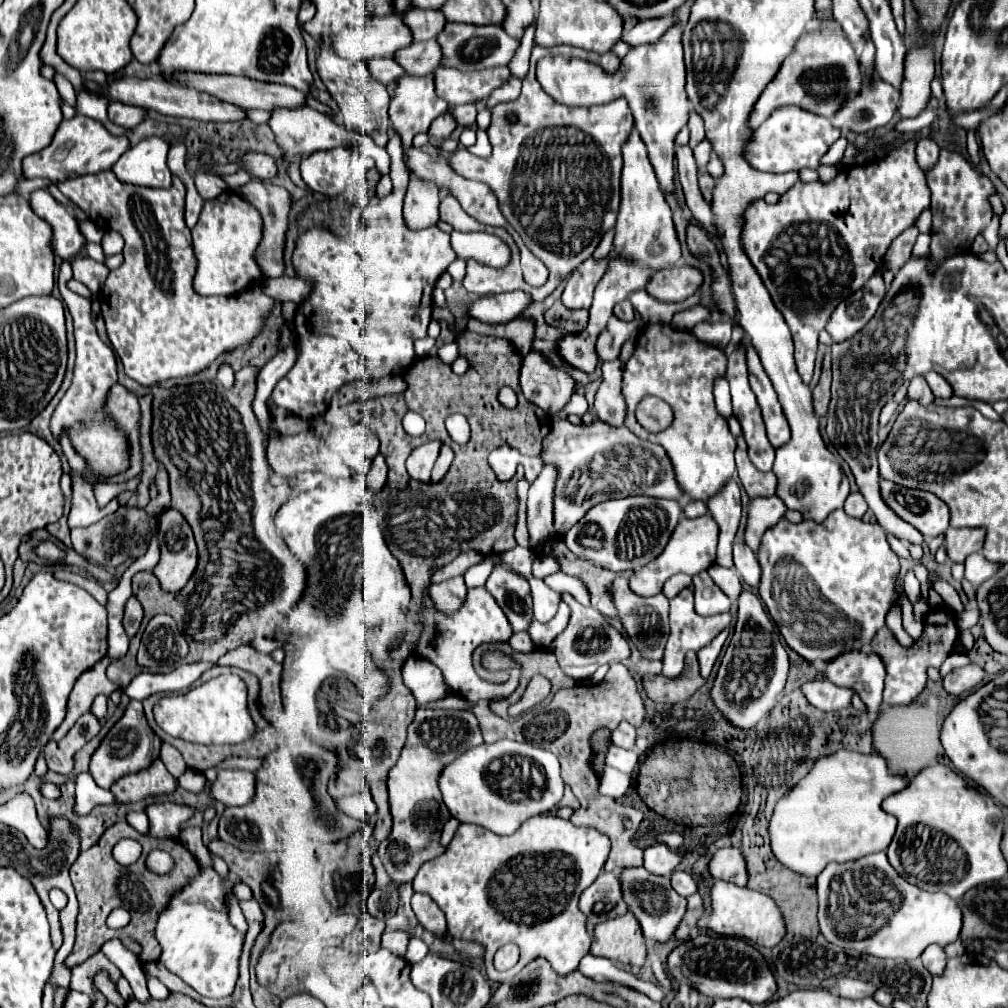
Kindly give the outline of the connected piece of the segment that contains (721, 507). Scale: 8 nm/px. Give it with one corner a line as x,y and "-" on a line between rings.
730,481
716,497
708,499
708,513
720,527
718,557
716,563
723,567
733,566
732,543
740,523
740,489
736,481

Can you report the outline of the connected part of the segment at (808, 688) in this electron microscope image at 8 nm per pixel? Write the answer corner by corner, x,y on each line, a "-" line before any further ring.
808,681
800,687
810,705
820,711
838,711
850,705
852,689
838,687
830,681

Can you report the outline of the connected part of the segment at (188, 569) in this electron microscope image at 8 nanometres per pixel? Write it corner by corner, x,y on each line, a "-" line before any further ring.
164,511
158,527
160,561
154,575
168,593
178,593
186,587
196,569
196,543
192,529
180,511

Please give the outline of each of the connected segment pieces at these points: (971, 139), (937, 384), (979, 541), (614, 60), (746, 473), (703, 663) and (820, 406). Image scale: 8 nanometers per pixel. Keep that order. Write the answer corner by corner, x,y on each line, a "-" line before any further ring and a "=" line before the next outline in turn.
968,130
967,131
967,151
970,155
970,160
974,165
979,164
980,157
979,157
979,144
976,137
975,131
=
928,371
924,377
926,377
936,399
950,399
952,397
952,387
948,387
948,381
944,377
936,375
936,371
=
954,529
946,531
946,555
952,563
964,563
968,555
978,553
984,545
984,529
=
590,53
590,61
592,61
592,63
598,63
600,67
604,67
604,71
608,71
608,73
614,73
616,67
620,65
620,59
618,59
616,55
612,55
612,53
608,53
608,55
=
736,437
736,469
738,469
738,475
740,475
740,481
746,489
746,493
750,497
770,497
774,495
776,491
776,475
772,471
768,473
762,473
758,471
748,455
746,455
746,441
744,437
=
722,631
710,645
702,647
696,653
698,655
698,663
700,663
700,675
704,675
704,679
710,675
710,671
712,671
716,659
718,659
718,655
720,655
720,651
722,651
722,645
724,645
726,637
728,637
728,631
=
824,359
820,381
814,387
814,391
812,391
812,395
814,395
814,411
816,411
818,417
826,415
826,411
828,411
828,403
830,403
830,381
832,381
830,359

